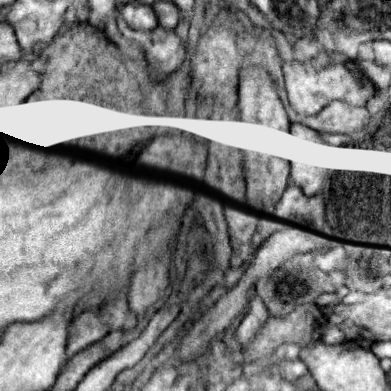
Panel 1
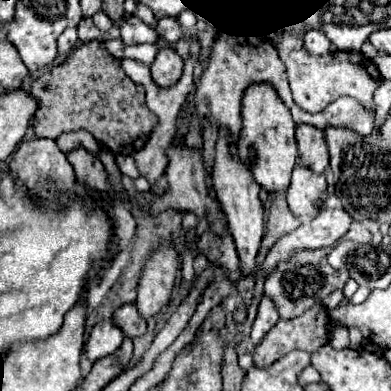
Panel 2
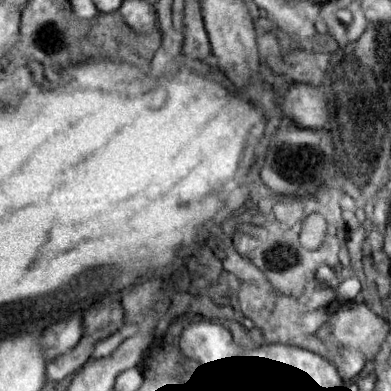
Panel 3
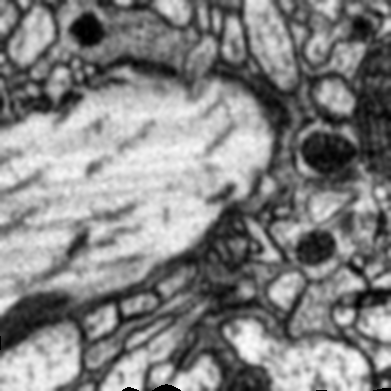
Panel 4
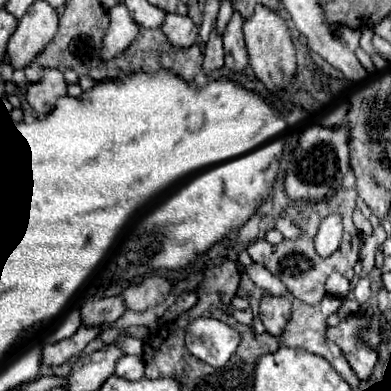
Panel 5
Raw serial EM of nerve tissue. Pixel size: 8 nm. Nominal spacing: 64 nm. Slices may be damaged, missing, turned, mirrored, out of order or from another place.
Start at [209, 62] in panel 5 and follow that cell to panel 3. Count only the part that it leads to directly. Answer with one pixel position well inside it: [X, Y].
[164, 62]

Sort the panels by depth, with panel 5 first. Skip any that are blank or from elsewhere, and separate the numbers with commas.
5, 3, 4, 1, 2

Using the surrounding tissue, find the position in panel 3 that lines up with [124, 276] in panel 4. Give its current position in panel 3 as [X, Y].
[88, 285]

